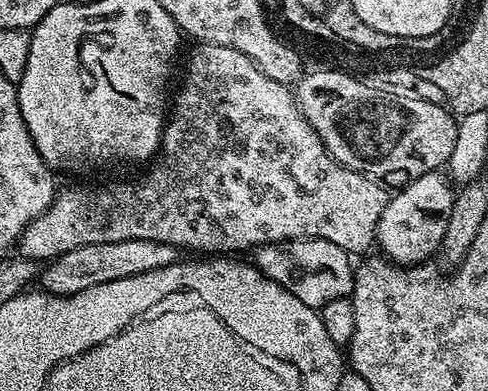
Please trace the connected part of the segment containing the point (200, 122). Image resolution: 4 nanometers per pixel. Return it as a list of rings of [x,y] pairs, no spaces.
[[[199,43],[194,47],[196,49],[187,61],[187,74],[183,77],[183,86],[175,97],[175,106],[172,109],[170,106],[169,116],[163,126],[159,151],[144,168],[148,169],[136,181],[107,181],[104,185],[71,185],[68,189],[60,188],[51,206],[39,217],[34,217],[25,227],[17,242],[18,256],[45,263],[53,257],[60,257],[65,251],[73,251],[73,247],[85,247],[89,243],[117,243],[121,239],[153,239],[157,243],[174,245],[180,251],[200,249],[203,252],[200,254],[203,255],[231,255],[234,254],[231,253],[234,249],[254,251],[260,245],[271,245],[274,241],[299,241],[302,237],[316,237],[329,243],[337,243],[337,247],[344,249],[348,255],[366,254],[370,250],[367,248],[376,244],[375,232],[389,200],[389,193],[378,185],[380,182],[366,172],[358,173],[357,170],[342,165],[339,159],[324,147],[317,131],[307,122],[307,117],[299,109],[294,92],[288,86],[277,83],[277,79],[269,79],[269,75],[258,69],[253,59],[249,59],[249,55],[224,45]]]

